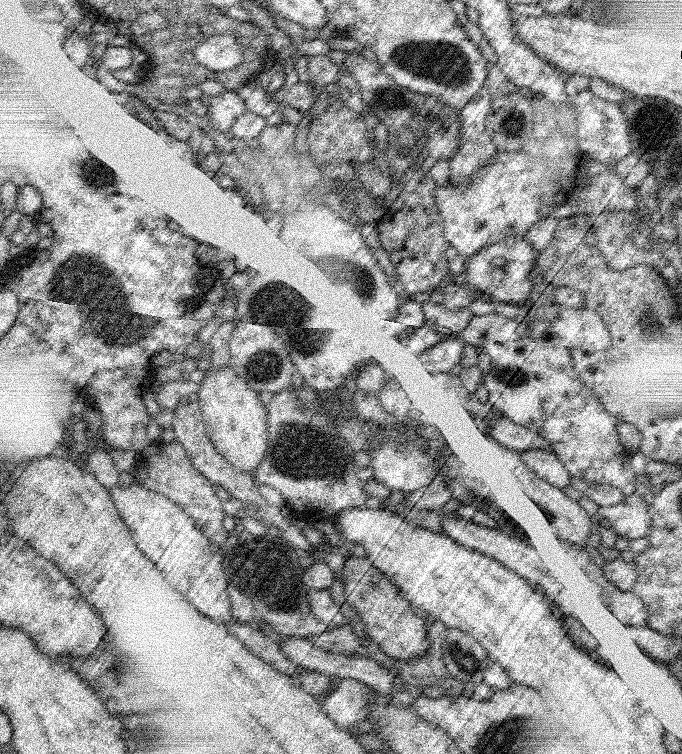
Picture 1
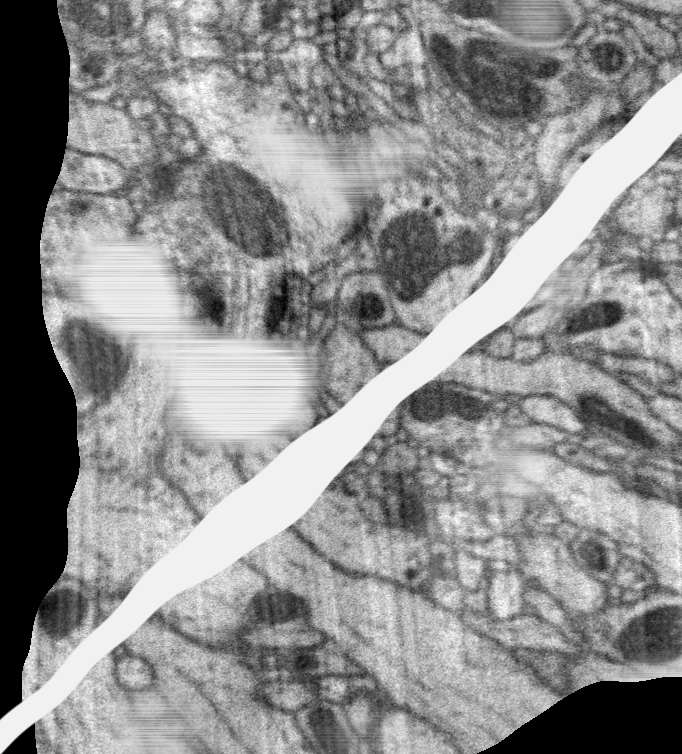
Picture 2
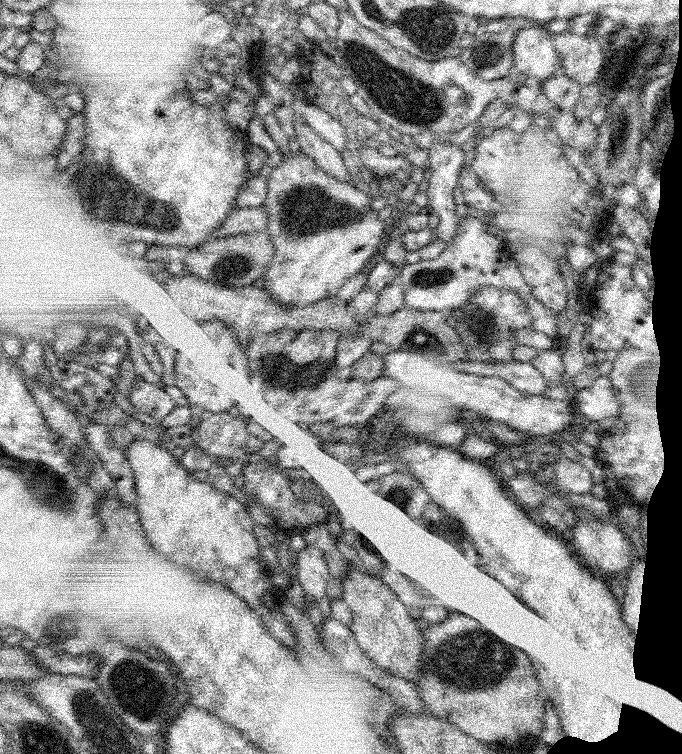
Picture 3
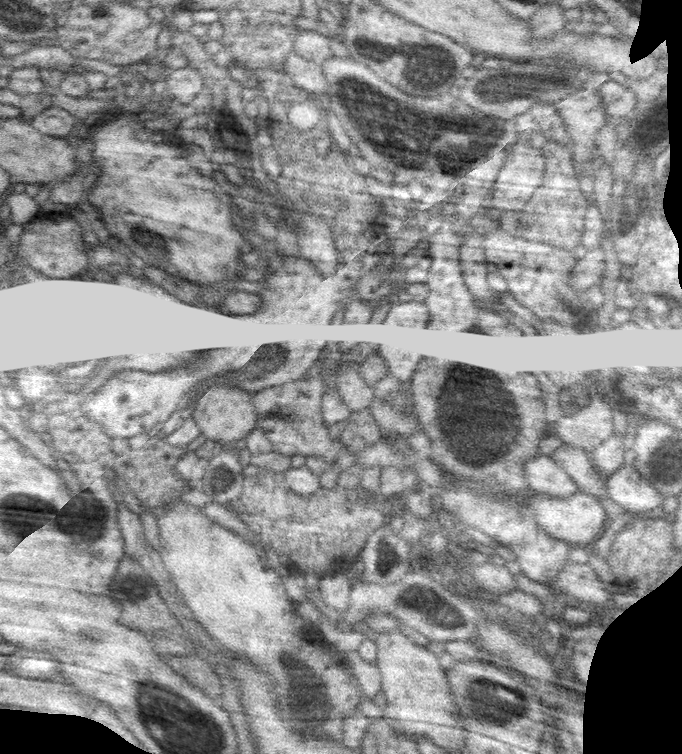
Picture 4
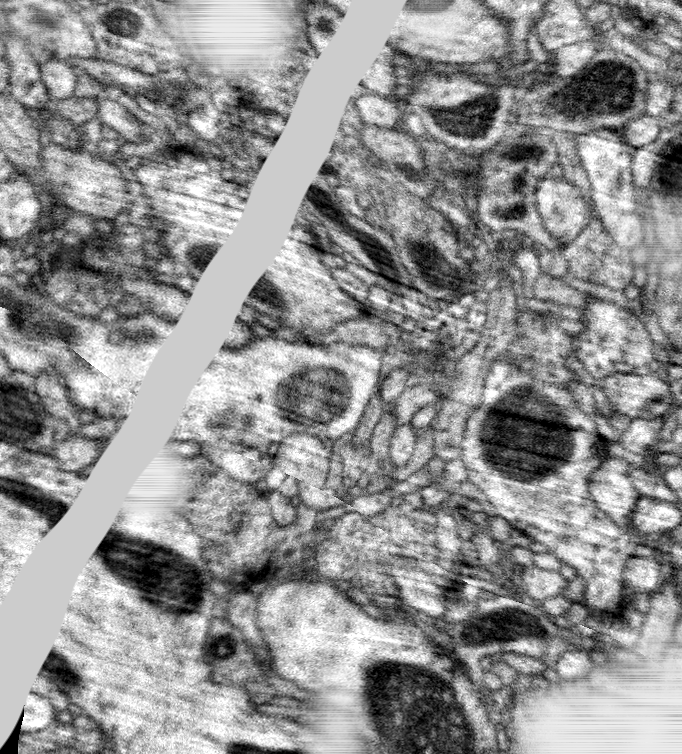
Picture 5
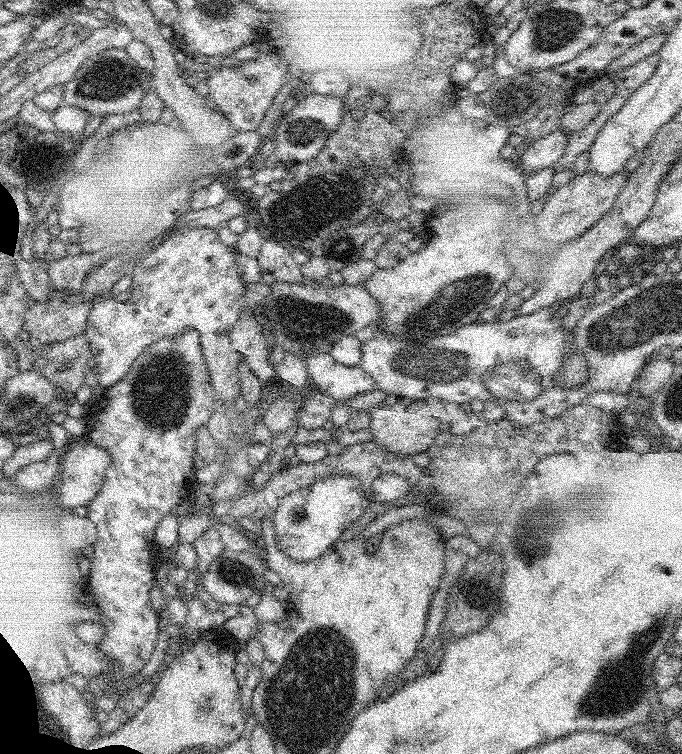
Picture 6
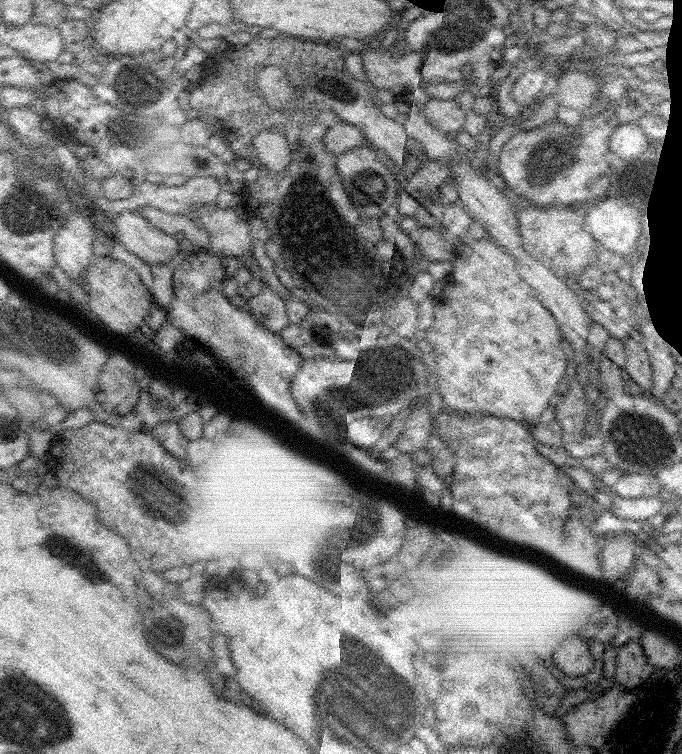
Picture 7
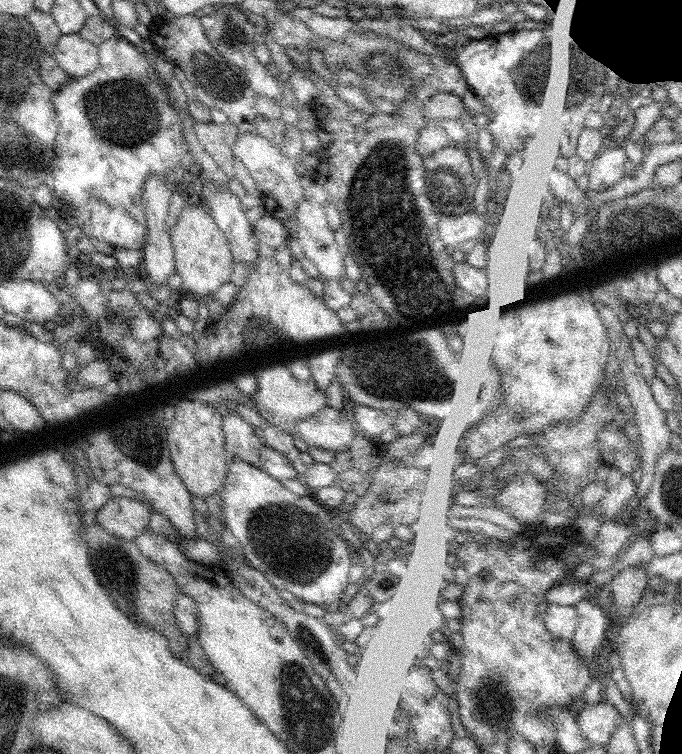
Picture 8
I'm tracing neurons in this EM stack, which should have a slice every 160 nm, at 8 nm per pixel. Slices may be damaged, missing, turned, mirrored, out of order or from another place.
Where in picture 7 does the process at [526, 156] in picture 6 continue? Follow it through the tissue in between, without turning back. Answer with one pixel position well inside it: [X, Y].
[130, 229]

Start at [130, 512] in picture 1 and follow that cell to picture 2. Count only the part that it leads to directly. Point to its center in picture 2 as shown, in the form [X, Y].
[321, 509]

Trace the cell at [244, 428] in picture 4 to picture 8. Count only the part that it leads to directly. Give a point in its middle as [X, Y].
[196, 441]

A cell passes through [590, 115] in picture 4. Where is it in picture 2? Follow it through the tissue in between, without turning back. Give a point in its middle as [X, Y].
[663, 43]

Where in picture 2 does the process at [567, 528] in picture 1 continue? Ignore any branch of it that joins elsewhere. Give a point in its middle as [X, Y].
[610, 407]

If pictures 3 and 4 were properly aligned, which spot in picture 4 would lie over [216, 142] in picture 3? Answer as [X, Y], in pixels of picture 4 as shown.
[195, 185]

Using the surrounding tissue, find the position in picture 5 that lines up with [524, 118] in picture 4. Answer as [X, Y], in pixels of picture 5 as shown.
[581, 133]

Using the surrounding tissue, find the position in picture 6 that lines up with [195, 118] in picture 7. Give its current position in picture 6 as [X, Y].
[488, 68]

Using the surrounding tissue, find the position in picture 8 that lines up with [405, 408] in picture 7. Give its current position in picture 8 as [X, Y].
[418, 408]

